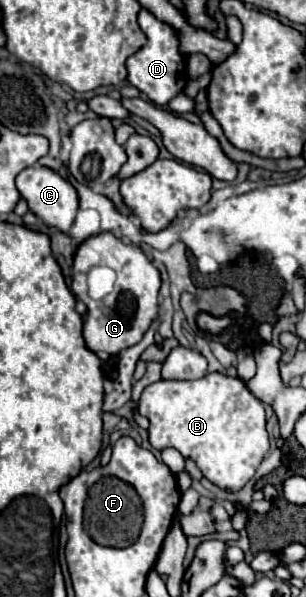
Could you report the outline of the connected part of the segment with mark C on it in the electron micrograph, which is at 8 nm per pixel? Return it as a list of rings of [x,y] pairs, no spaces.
[[[33,164],[17,176],[17,190],[27,200],[29,210],[35,212],[43,222],[47,222],[49,226],[53,226],[61,232],[69,232],[69,228],[75,220],[75,212],[79,208],[79,194],[67,178],[63,178],[59,172],[55,172],[51,168]]]

